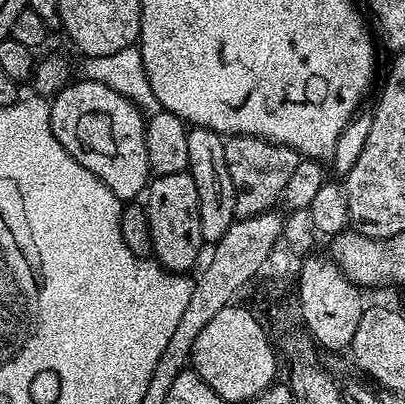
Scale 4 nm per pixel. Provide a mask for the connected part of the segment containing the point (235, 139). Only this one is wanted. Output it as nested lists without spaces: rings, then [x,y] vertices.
[[[229,136],[225,138],[225,155],[227,156],[227,172],[231,172],[231,184],[235,184],[235,212],[237,218],[250,218],[256,214],[263,214],[274,209],[276,202],[282,201],[287,180],[291,180],[295,168],[303,160],[302,155],[292,150],[290,146],[280,146],[278,142],[271,142],[268,138],[254,138],[252,136]]]

